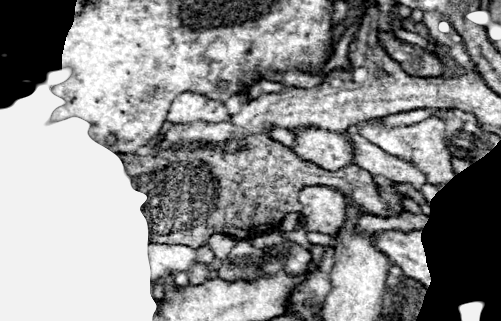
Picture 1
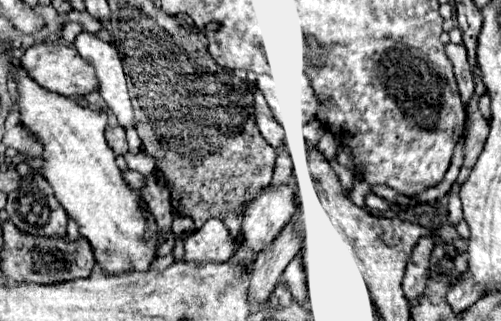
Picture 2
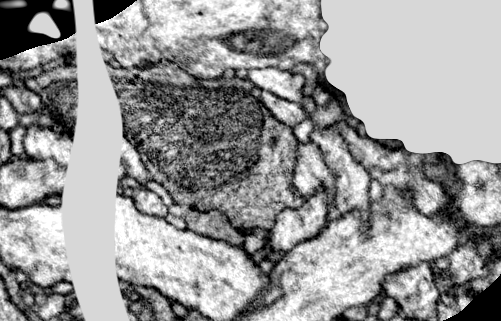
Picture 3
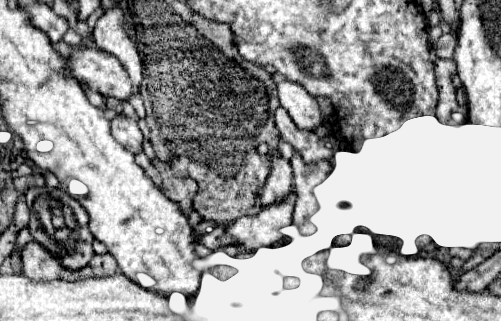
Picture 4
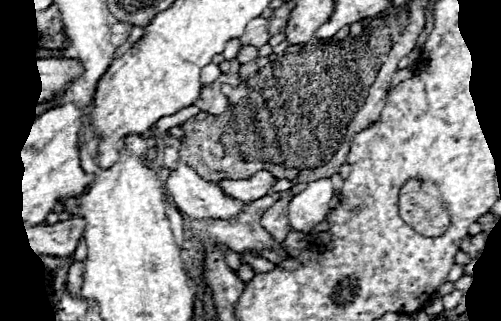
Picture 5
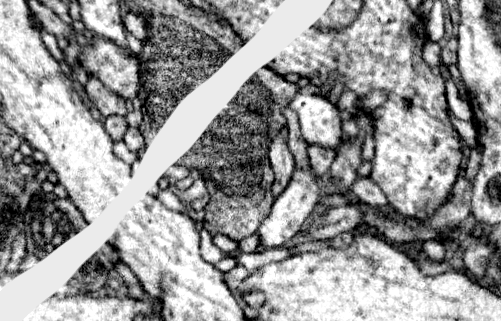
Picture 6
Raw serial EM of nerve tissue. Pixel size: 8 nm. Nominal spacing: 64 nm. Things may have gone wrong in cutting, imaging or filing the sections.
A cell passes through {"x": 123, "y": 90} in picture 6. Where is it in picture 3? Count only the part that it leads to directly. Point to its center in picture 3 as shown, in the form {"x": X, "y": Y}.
{"x": 18, "y": 184}

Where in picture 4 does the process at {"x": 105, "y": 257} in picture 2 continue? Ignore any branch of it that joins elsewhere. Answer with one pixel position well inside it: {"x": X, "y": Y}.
{"x": 151, "y": 240}

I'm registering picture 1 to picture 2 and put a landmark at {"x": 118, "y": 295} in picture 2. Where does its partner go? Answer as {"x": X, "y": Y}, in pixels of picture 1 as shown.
{"x": 345, "y": 303}

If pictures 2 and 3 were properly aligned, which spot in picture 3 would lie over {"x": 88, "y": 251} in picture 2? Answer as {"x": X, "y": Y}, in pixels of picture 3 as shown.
{"x": 193, "y": 308}

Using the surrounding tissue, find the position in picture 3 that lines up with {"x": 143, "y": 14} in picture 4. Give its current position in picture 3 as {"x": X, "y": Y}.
{"x": 62, "y": 101}

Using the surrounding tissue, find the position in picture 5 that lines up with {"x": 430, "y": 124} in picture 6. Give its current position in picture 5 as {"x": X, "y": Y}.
{"x": 324, "y": 320}

